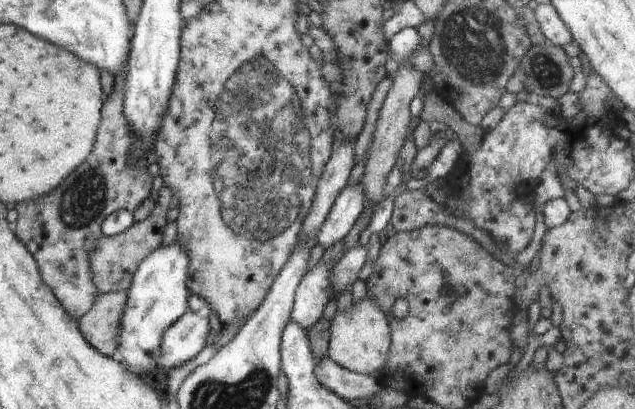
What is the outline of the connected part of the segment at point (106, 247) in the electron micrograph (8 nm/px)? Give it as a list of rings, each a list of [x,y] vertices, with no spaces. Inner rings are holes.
[[[164,183],[159,191],[159,199],[157,199],[155,209],[149,217],[139,221],[139,223],[134,222],[124,233],[115,236],[103,234],[98,240],[98,245],[90,254],[90,277],[98,294],[128,291],[130,289],[133,275],[142,260],[163,243],[171,199],[172,192]]]

